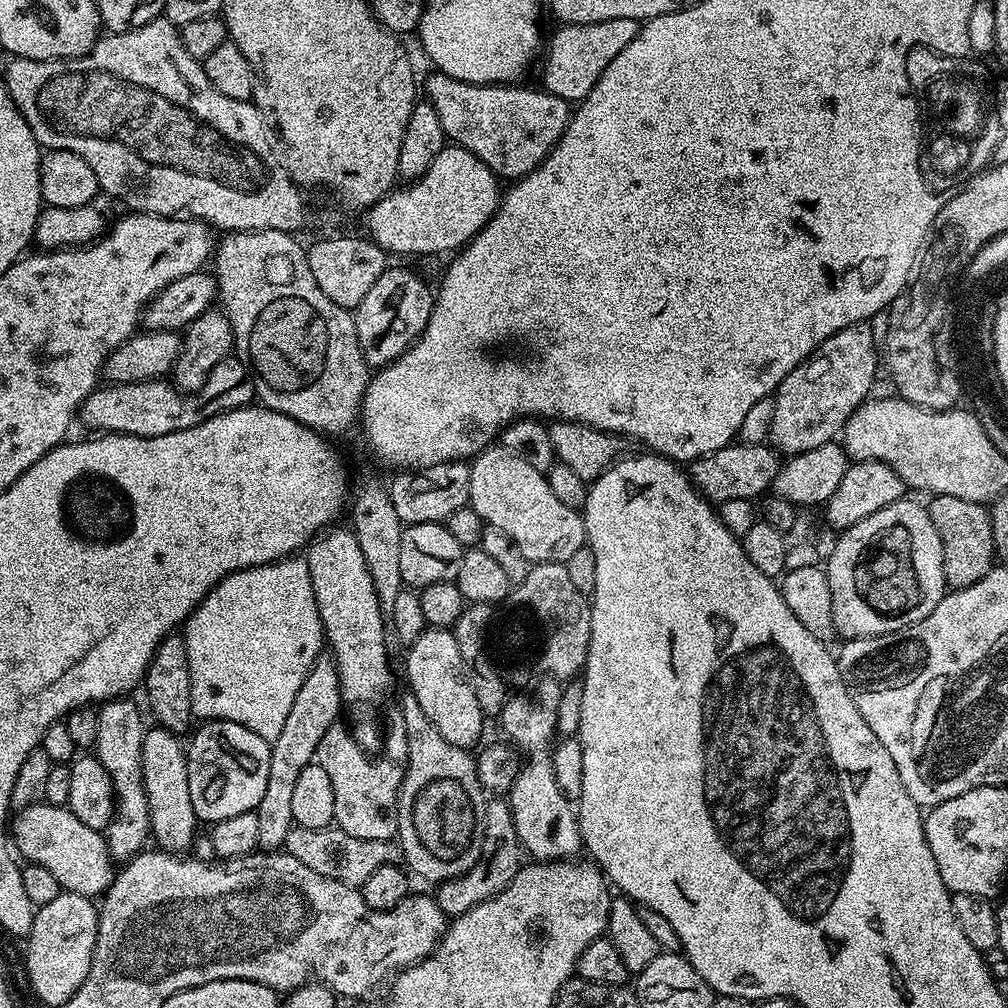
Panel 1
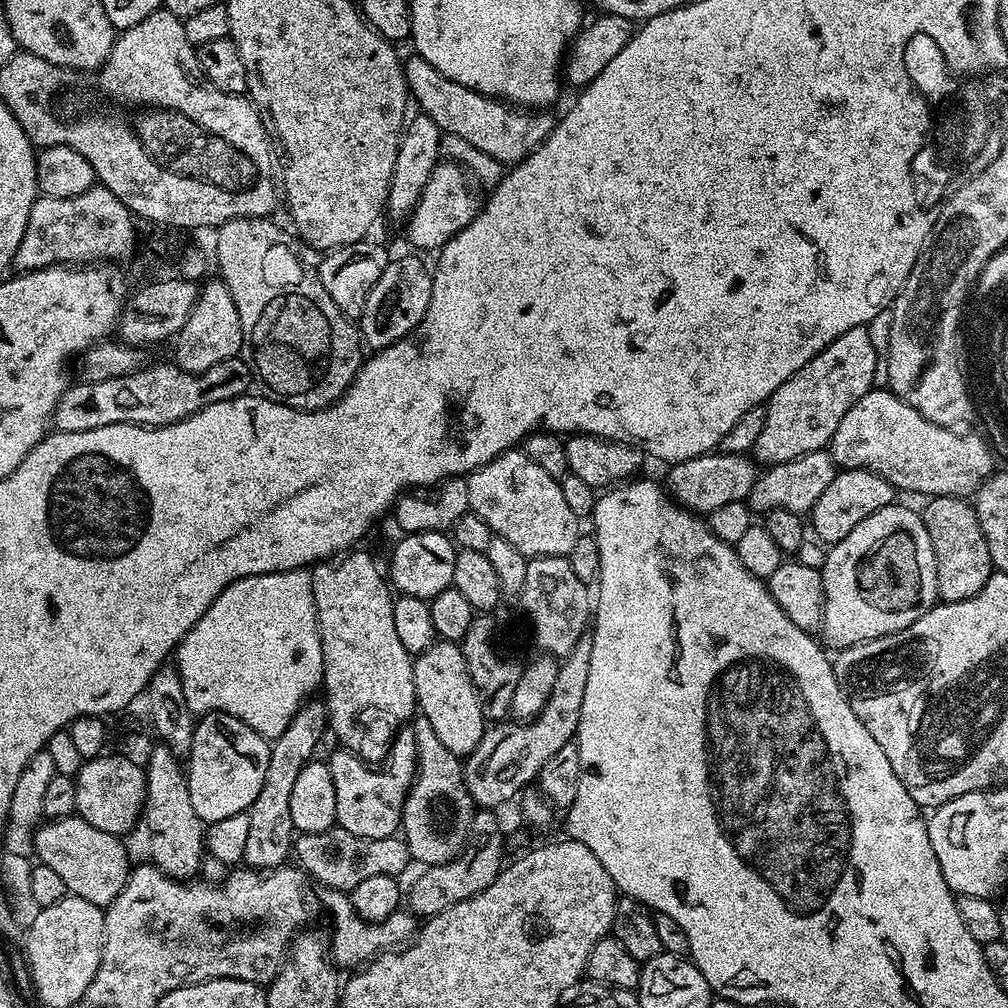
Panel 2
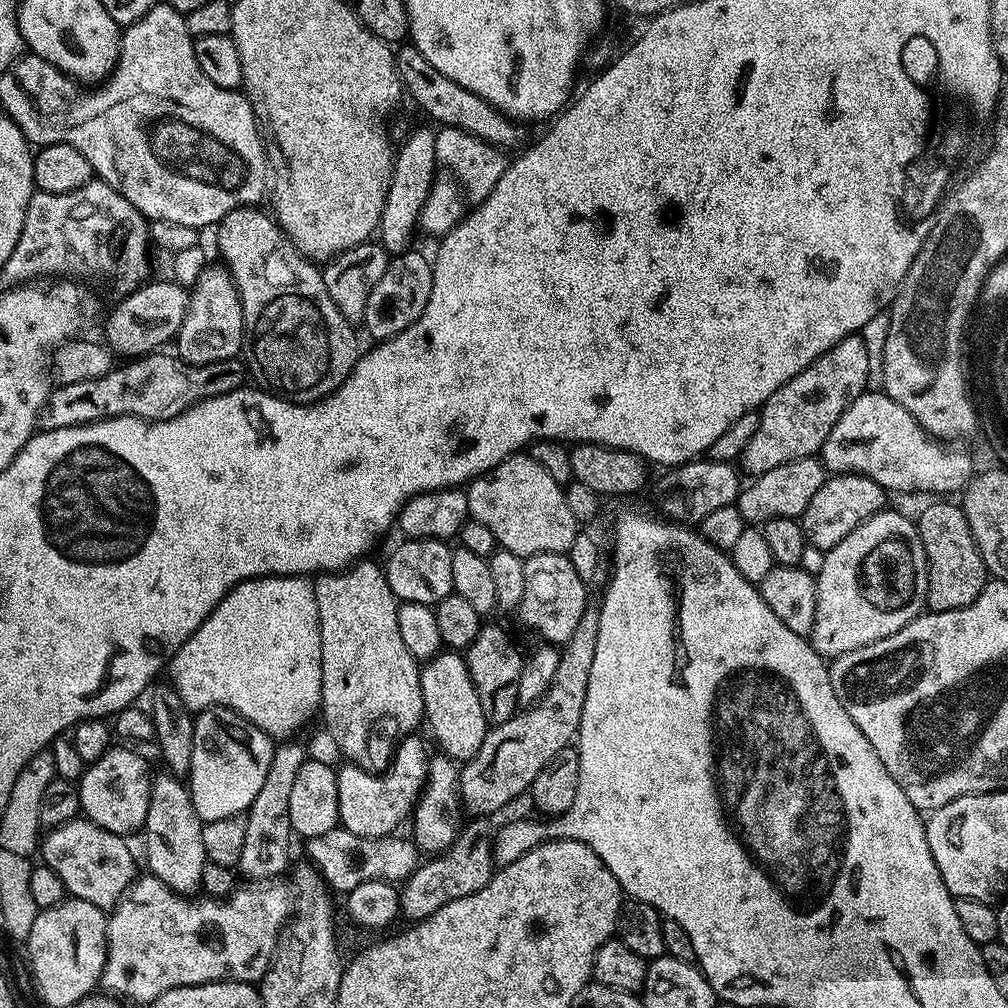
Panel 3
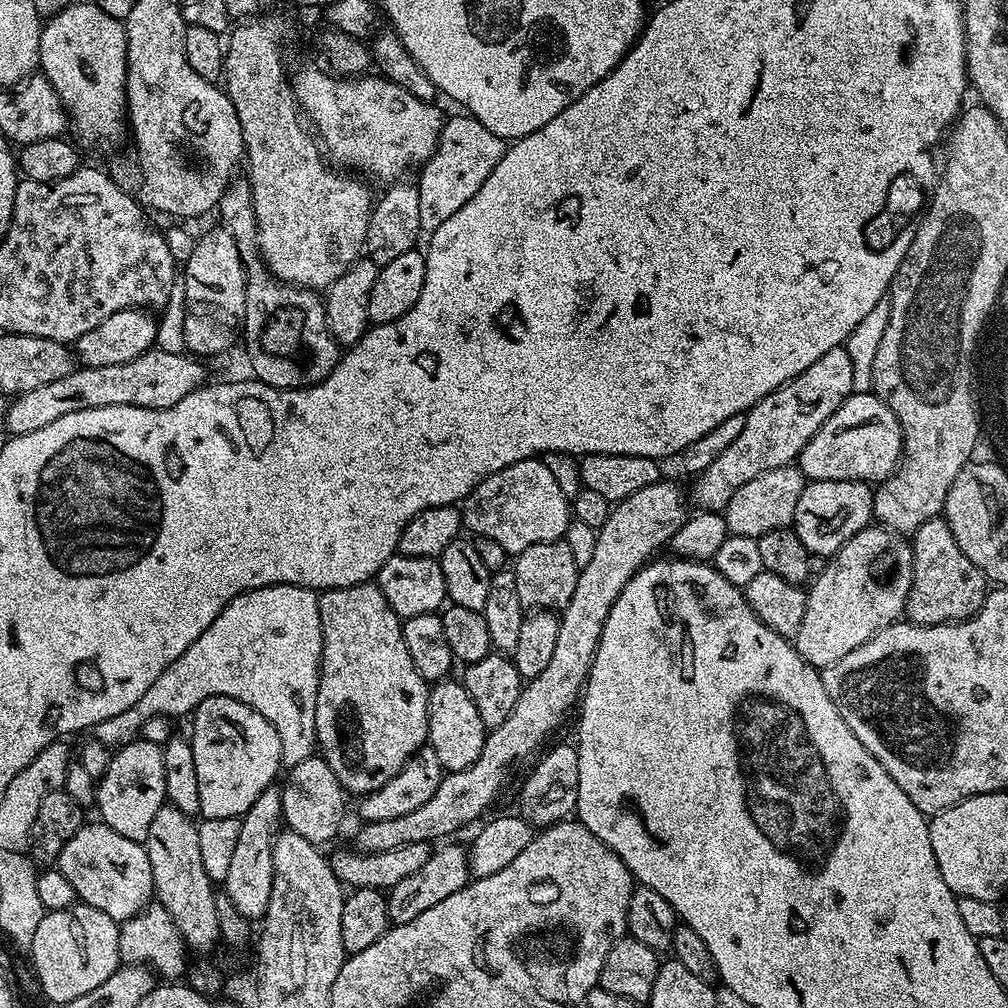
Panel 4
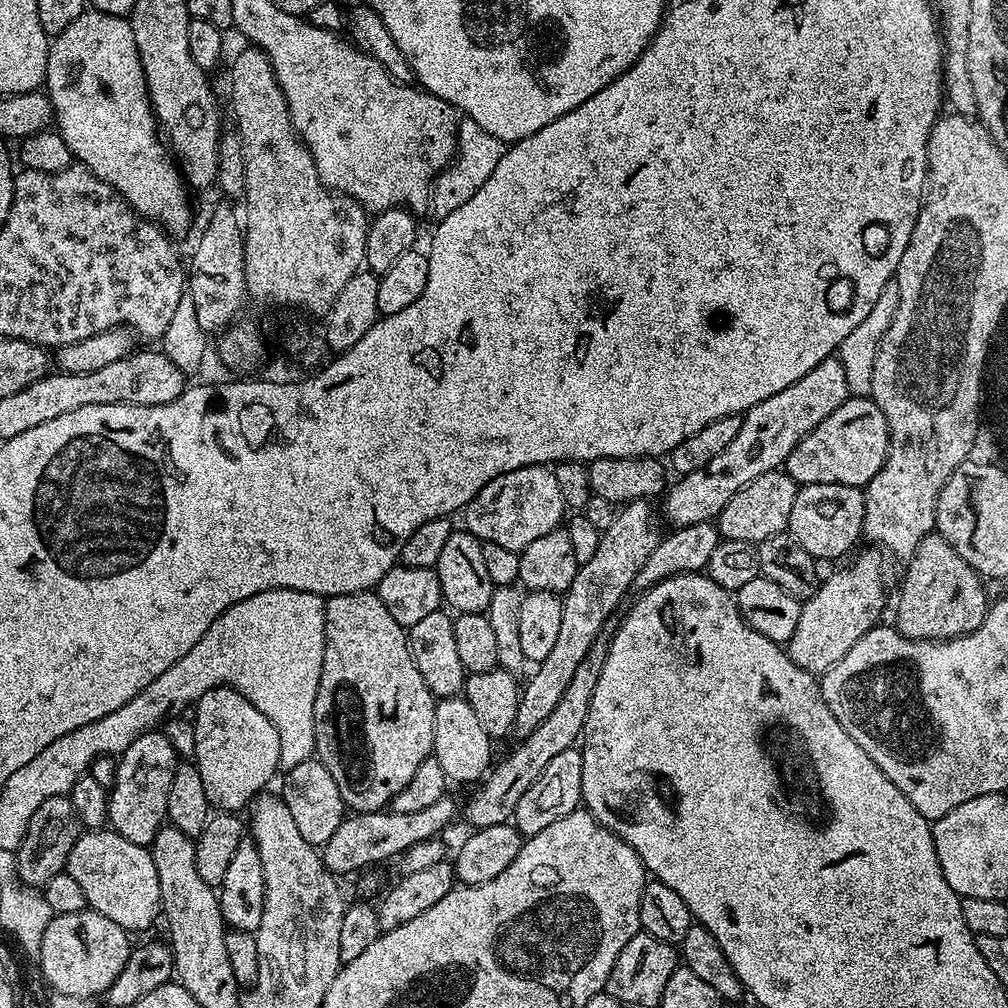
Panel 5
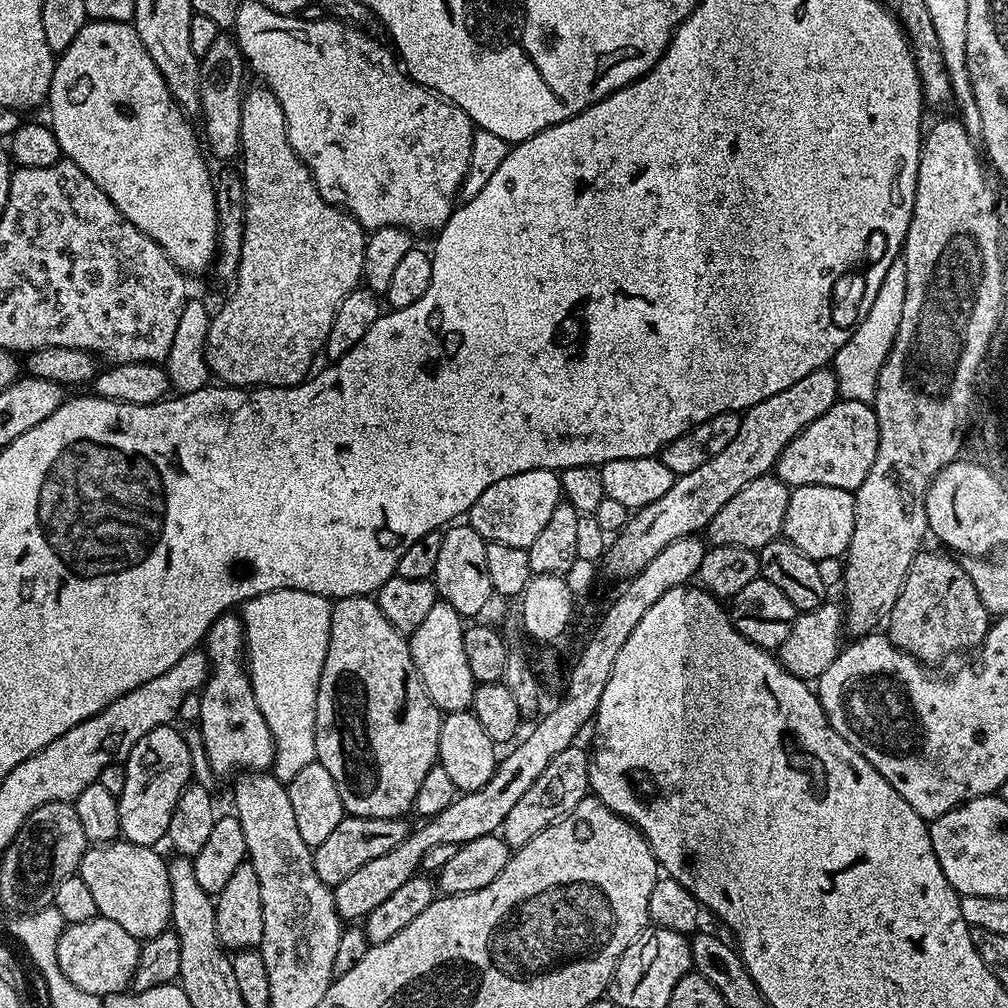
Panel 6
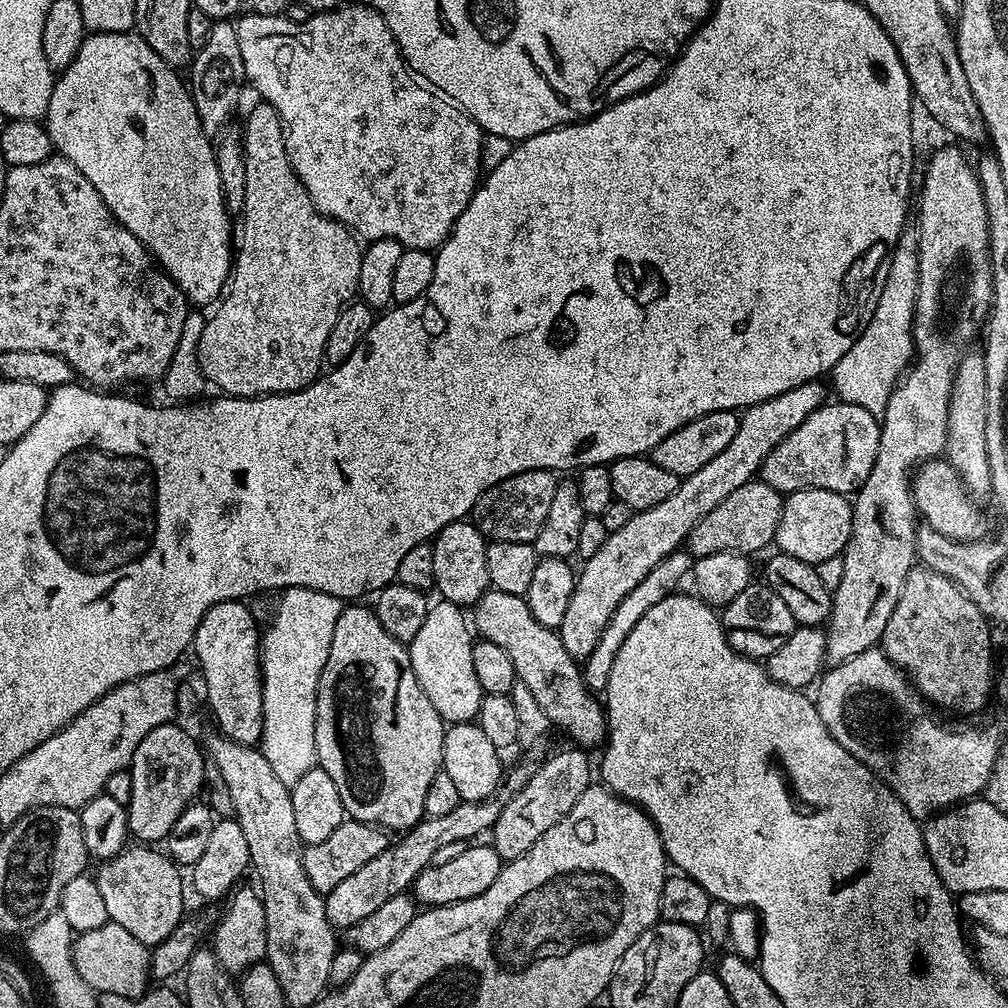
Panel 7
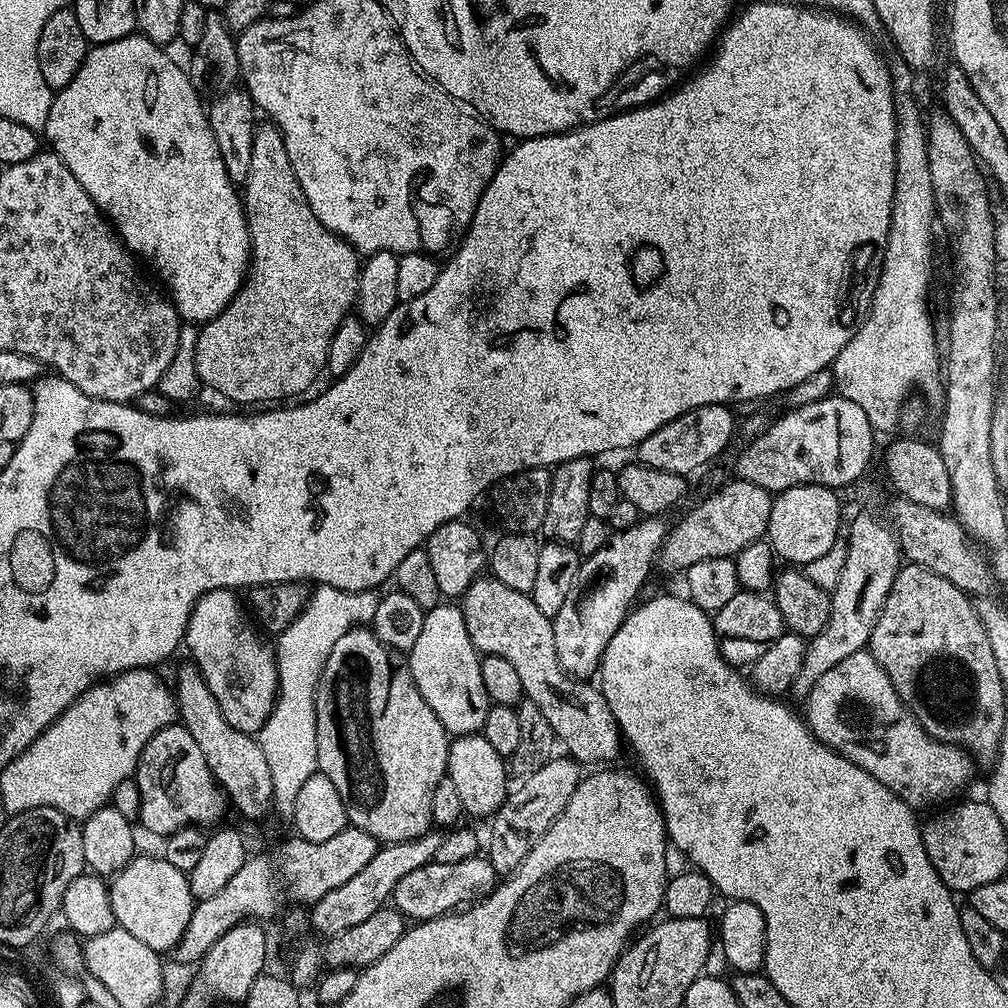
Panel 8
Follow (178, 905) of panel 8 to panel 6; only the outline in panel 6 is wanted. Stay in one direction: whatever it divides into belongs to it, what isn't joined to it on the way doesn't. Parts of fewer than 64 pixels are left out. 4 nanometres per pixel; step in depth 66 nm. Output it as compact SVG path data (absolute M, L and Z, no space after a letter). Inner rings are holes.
M125 838L117 839L111 844L92 844L84 849L78 869L78 875L82 878L82 882L86 882L86 887L94 897L97 913L110 918L110 922L118 922L118 926L122 926L126 934L135 936L141 942L165 931L172 918L172 887L168 860L156 852L158 851L155 847L134 845Z

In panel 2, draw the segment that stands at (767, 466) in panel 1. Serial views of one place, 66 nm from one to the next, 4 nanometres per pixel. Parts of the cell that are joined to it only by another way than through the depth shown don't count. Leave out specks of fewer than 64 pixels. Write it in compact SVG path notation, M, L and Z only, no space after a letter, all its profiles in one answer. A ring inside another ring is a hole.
M711 452L694 459L677 461L668 474L666 491L679 507L689 512L707 514L718 510L718 506L726 506L726 502L747 501L753 482L756 481L758 470L755 463L743 453Z

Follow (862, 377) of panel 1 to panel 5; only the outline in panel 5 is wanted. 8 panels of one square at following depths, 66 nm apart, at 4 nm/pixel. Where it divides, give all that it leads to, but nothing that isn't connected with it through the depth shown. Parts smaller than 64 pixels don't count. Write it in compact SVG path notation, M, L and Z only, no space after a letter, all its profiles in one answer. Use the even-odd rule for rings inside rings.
M835 355L828 356L810 374L802 374L798 382L786 386L786 390L778 390L778 394L770 394L766 402L758 402L748 412L743 413L738 435L722 450L722 454L702 470L694 470L690 474L679 477L663 493L664 516L669 520L672 528L682 526L694 526L694 522L712 522L719 517L720 512L754 478L758 478L767 472L775 472L787 460L790 450L798 446L798 442L822 418L830 418L838 406L849 399L850 393L846 386L846 370L842 368L842 362ZM673 487L673 488L672 488ZM672 488L672 489L671 489Z

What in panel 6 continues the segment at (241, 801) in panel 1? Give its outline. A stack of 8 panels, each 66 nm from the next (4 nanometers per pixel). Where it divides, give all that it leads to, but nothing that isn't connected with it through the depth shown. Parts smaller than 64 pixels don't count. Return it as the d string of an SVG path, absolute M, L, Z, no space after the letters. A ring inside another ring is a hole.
M225 614L212 623L206 637L206 655L210 671L198 699L200 740L204 743L204 756L209 766L220 776L241 770L271 769L272 759L276 756L276 743L254 698L246 667L244 621L239 615Z

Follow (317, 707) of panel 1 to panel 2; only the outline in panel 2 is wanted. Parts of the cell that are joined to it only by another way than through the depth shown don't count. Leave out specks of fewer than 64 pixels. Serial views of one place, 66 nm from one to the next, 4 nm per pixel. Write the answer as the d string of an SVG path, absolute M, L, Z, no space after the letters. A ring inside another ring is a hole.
M309 699L294 714L290 726L281 736L271 741L268 753L270 762L266 766L266 778L258 798L254 798L248 812L250 818L250 835L246 841L246 854L243 863L257 870L278 868L294 848L294 818L290 818L290 794L294 791L294 781L302 774L302 766L317 755L316 747L320 744L320 735L328 728L328 705L323 699Z

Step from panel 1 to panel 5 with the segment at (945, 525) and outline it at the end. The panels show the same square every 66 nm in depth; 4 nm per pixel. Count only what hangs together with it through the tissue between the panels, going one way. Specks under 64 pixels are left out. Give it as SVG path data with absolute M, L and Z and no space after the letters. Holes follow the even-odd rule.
M939 534L922 538L906 564L908 569L896 600L896 631L915 640L951 640L954 636L968 636L982 626L990 607L984 593L985 581L946 538Z

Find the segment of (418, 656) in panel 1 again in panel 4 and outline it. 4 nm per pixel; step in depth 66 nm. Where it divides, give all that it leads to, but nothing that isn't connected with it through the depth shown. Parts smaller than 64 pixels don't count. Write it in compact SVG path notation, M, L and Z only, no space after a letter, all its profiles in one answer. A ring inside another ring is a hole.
M445 678L431 685L428 693L428 739L427 747L438 754L438 762L448 772L461 772L482 754L486 729L482 717L478 714L470 694L466 694L459 679Z

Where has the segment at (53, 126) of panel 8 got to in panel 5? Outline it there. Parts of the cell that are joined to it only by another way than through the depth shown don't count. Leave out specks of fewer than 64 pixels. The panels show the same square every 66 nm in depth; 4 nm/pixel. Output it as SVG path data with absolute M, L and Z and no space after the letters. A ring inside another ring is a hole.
M86 10L74 18L62 34L51 37L44 84L52 101L55 131L70 146L73 157L99 180L105 180L145 220L159 224L169 233L186 231L192 220L189 189L169 145L158 131L131 19L95 10Z

